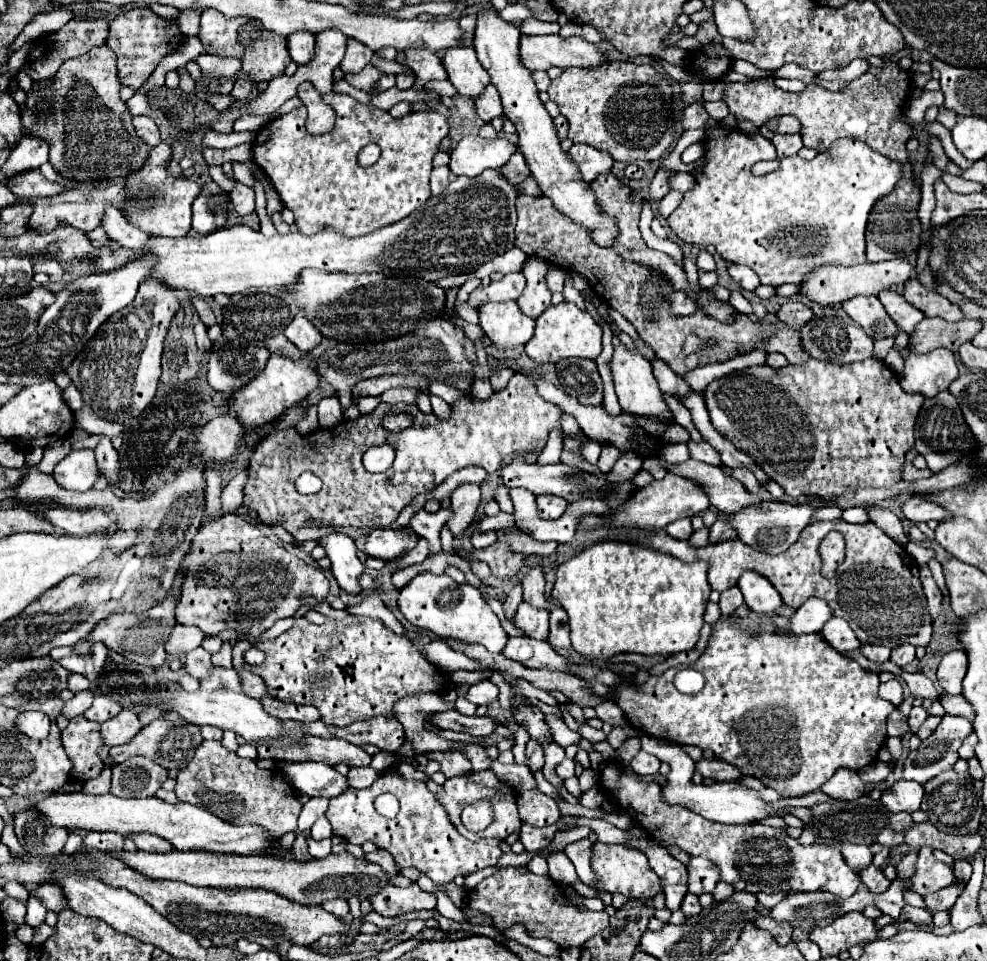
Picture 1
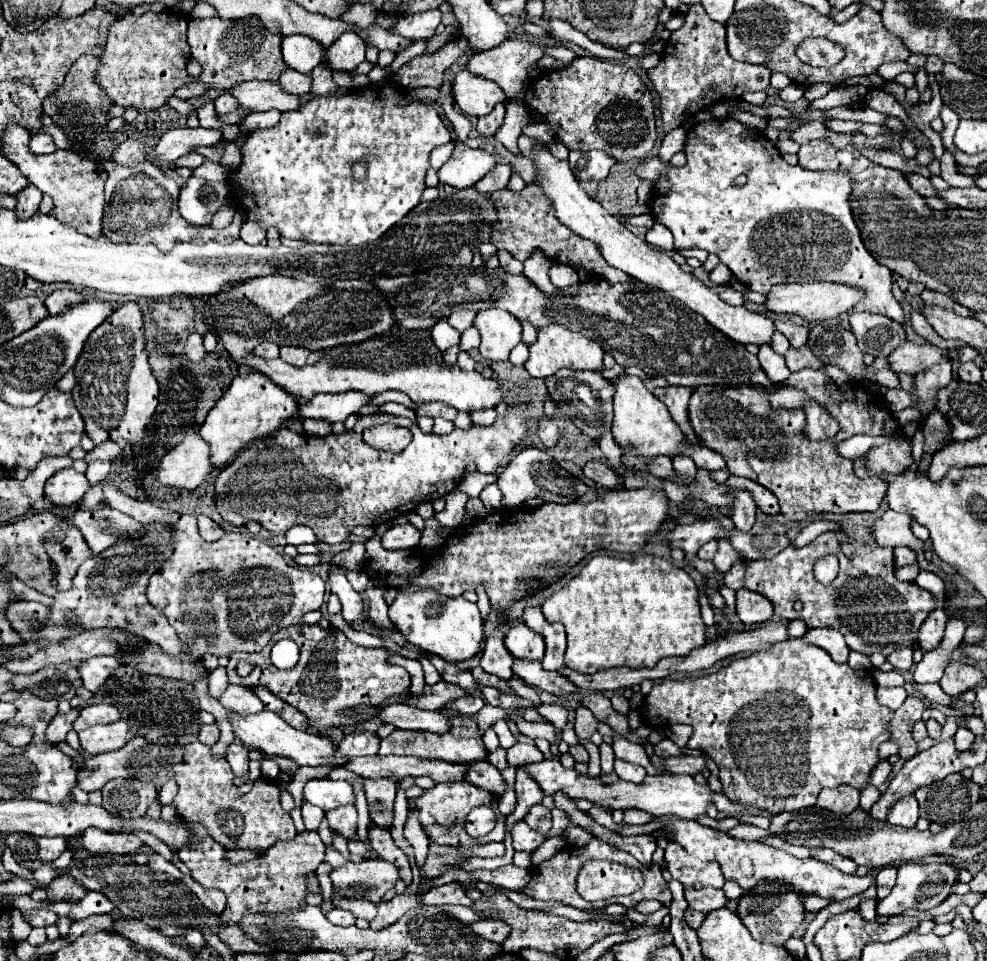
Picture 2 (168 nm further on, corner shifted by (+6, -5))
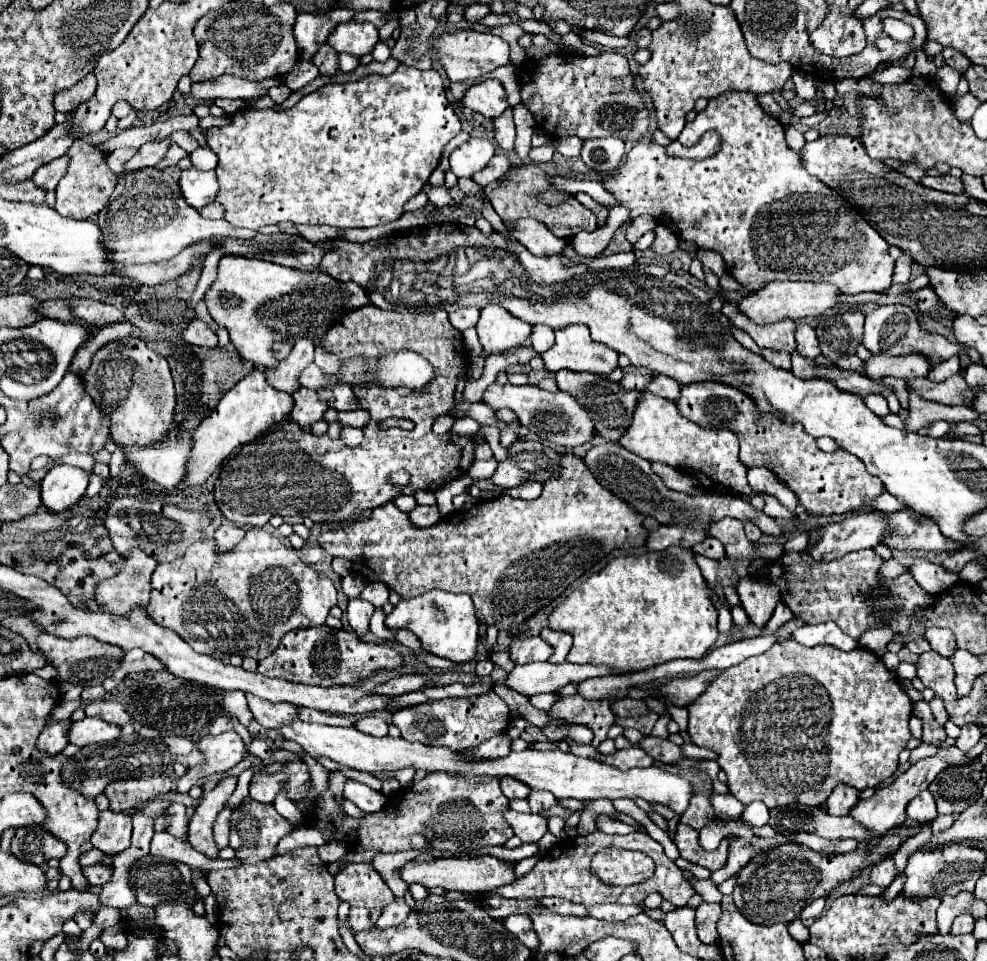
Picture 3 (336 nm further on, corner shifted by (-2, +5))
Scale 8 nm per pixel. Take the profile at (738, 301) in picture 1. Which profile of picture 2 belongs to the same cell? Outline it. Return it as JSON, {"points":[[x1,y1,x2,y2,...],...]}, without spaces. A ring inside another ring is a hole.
{"points":[[760,346,758,360,760,360,762,370,766,372,766,376,768,376,772,382,780,382,780,384,782,384,782,382,788,380,790,370,788,370,788,366,786,366,784,356,778,356,770,346]]}

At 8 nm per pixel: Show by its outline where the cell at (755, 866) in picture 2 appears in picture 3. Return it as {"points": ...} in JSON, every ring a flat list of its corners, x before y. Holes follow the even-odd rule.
{"points":[[884,858,884,860,880,860,878,864,872,866,872,872,870,872,870,884,878,884,878,886,886,888,886,886,892,884,894,876,896,876,896,868,894,868,892,858]]}

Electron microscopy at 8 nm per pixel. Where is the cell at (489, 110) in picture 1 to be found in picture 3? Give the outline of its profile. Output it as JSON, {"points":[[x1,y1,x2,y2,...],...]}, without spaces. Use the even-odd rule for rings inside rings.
{"points":[[512,108,492,120,494,124,494,138,504,150,514,150,514,122,512,122]]}

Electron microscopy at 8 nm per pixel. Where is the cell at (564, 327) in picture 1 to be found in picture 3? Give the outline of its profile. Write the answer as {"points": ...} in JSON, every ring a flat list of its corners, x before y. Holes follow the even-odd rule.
{"points":[[570,324,554,332,554,346,542,352,546,370,558,372,562,368,568,368,576,372,610,374,618,366,618,352,610,350,606,344,594,342,590,338,588,326]]}

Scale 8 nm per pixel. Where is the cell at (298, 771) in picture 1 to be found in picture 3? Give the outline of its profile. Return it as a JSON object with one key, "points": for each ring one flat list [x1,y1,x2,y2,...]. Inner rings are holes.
{"points":[[348,780,344,784,344,798,354,802,366,814,374,814,386,806,386,798,382,792,376,792,370,786,356,780]]}

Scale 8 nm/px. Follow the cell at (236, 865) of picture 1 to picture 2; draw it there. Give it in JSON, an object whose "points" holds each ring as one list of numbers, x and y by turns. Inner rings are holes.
{"points":[[362,860,358,864,348,862,332,870,330,874,336,890,342,890,348,898,366,898,374,904,394,888,400,878,398,866,386,860]]}

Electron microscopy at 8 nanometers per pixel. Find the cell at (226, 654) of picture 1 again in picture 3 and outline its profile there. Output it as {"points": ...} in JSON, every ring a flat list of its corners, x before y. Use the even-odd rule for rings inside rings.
{"points":[[224,690,224,710,234,714,242,726,248,726,250,720,252,720,252,714,248,710,248,704,246,704,246,698,244,698,244,692,238,692,238,690]]}

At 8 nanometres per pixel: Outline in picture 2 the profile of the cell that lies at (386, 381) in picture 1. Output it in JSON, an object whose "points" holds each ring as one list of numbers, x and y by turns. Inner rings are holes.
{"points":[[344,392,344,394,318,394,312,400,298,398,298,416,302,420,326,420,330,424,344,422,350,414,356,414,364,404,368,404,370,396,360,392]]}

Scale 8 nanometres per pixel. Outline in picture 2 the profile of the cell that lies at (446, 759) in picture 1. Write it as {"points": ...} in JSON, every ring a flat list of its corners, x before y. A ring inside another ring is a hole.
{"points":[[452,716,450,724,454,724,454,732,444,734,432,734,432,732,412,732,412,730,394,730,388,738,380,744,380,756,418,756,418,758,436,758,444,762,472,762,472,760,484,760,488,756,482,734,478,728,478,722,470,716]]}

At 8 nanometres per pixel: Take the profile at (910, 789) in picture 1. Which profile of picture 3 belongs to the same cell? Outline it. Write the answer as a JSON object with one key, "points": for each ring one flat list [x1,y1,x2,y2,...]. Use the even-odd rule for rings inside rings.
{"points":[[924,790,922,794,918,794,906,808,906,816,912,822,930,822,936,818,936,804,934,798,928,790]]}

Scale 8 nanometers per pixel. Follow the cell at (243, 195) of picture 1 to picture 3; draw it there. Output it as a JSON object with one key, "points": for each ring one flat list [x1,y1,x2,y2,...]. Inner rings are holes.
{"points":[[210,202,208,206,204,206,202,210,200,210,200,214,204,216,204,218,210,218,210,220,218,220,218,218,224,218,224,206,220,204,220,202]]}

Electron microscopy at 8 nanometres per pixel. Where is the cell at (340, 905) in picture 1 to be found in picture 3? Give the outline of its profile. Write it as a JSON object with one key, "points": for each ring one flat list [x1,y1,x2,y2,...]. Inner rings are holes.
{"points":[[350,908,350,914,348,914,348,924,352,930,370,930,372,928,372,922,368,918,368,910,366,908]]}

